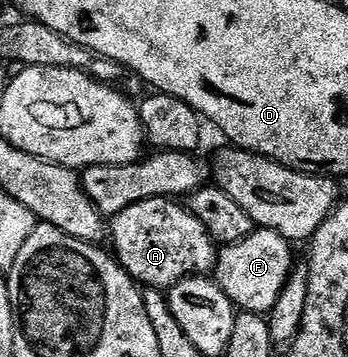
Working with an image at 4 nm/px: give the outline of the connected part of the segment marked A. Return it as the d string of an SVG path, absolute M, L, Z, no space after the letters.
M157 196L136 202L108 224L108 240L114 243L113 255L122 269L139 285L169 290L188 276L210 274L215 271L219 249L210 231L177 199Z

